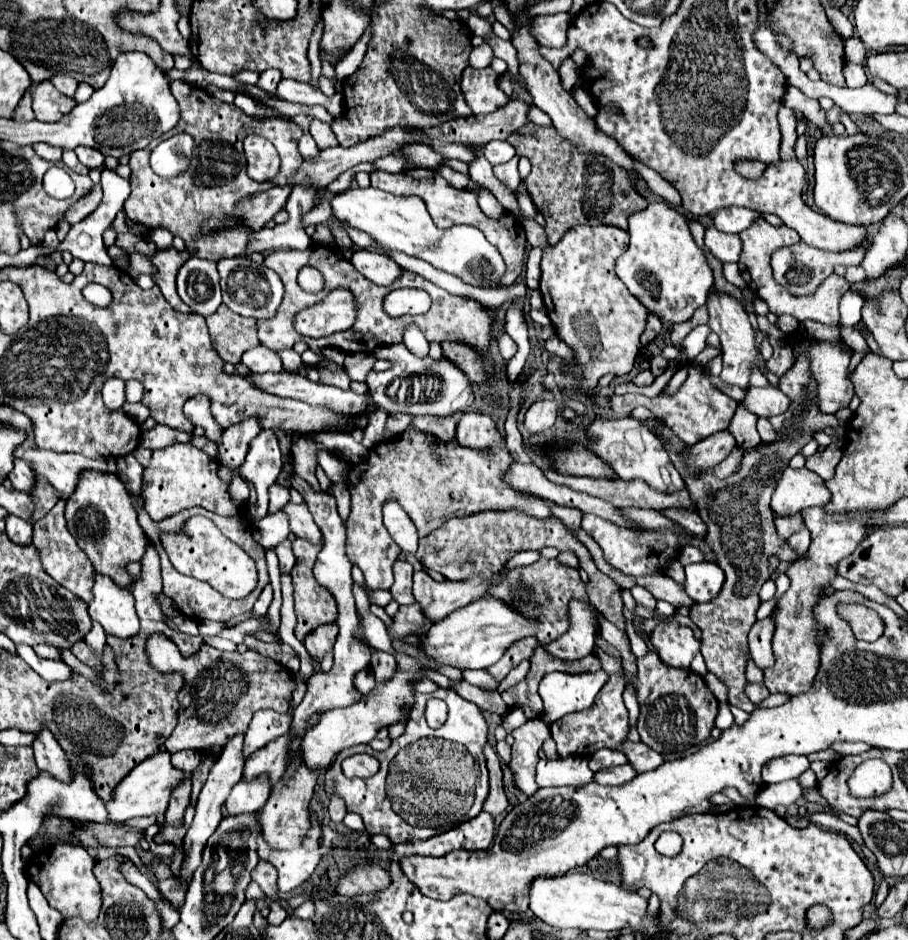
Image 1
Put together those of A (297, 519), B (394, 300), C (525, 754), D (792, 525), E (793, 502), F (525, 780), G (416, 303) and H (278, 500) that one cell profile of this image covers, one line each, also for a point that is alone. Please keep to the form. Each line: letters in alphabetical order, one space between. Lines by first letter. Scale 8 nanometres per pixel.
A
B G
C F
D
E
H

